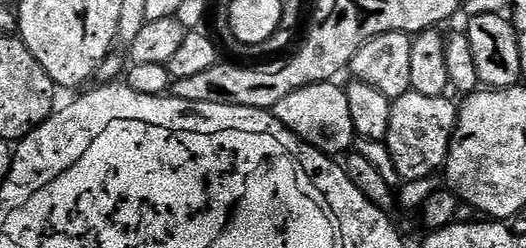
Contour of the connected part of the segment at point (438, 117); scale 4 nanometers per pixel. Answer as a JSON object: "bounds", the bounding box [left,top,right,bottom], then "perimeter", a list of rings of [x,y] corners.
{"bounds":[385,91,458,182],"perimeter":[[[410,91],[393,99],[389,136],[385,144],[394,161],[401,181],[416,182],[432,175],[445,165],[455,124],[458,123],[458,106],[447,95],[421,96]]]}

